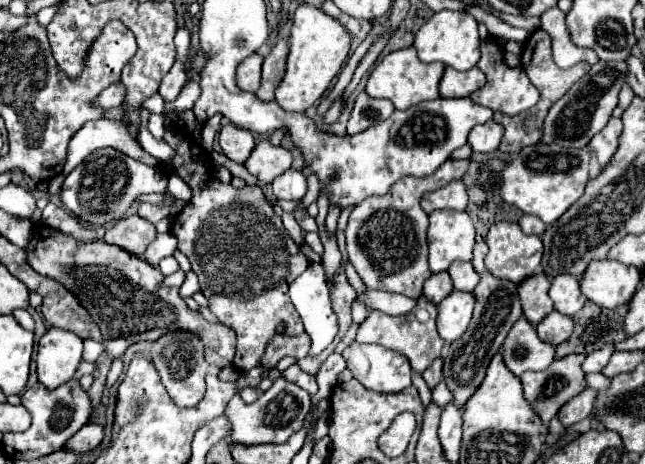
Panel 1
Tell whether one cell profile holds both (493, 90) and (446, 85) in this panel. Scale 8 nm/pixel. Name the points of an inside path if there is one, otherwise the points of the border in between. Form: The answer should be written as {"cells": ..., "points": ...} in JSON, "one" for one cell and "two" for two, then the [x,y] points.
{"cells":"two","points":[[469,98],[474,91],[483,87],[486,82],[486,76],[476,66]]}

